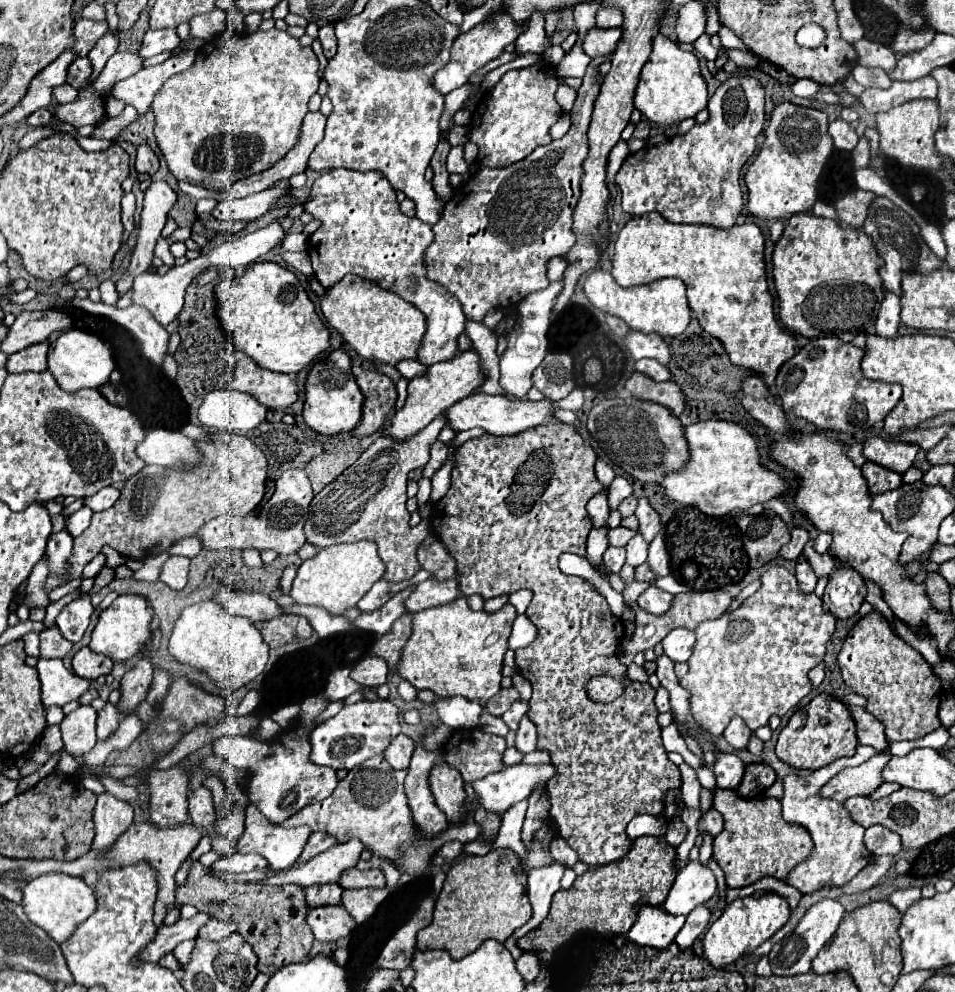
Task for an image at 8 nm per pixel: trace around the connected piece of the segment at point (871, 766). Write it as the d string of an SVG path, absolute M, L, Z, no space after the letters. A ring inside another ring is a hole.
M889 752L873 756L861 766L841 770L821 788L821 796L837 802L845 802L853 796L869 796L883 784L881 772L887 766L887 760L891 760Z

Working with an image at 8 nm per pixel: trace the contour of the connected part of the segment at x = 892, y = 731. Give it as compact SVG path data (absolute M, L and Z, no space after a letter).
M879 612L867 614L851 628L837 662L845 684L869 700L865 710L885 724L889 742L917 740L939 728L939 678L925 658L895 634Z

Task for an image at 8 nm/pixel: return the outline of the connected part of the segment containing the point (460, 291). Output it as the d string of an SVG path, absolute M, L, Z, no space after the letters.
M611 56L593 58L583 76L583 84L577 90L577 100L571 110L571 128L569 132L553 140L547 146L535 148L525 160L515 162L505 168L481 168L473 174L459 190L455 190L453 198L445 204L443 216L433 226L435 240L427 248L425 268L427 278L445 286L457 300L463 304L463 312L469 320L481 322L489 310L505 310L507 306L517 306L527 294L543 290L549 286L547 280L547 260L553 256L561 256L571 250L575 244L575 236L571 232L573 224L573 208L581 196L579 180L583 176L583 160L589 152L587 128L593 112L593 102L599 94L599 86L603 82L601 64L609 62Z

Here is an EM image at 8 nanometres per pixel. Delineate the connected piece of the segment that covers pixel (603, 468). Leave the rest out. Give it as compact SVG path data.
M597 460L597 464L595 464L595 474L597 474L599 482L605 484L605 486L609 486L609 484L613 482L613 478L615 478L613 468L611 468L609 464L605 464L603 460Z

